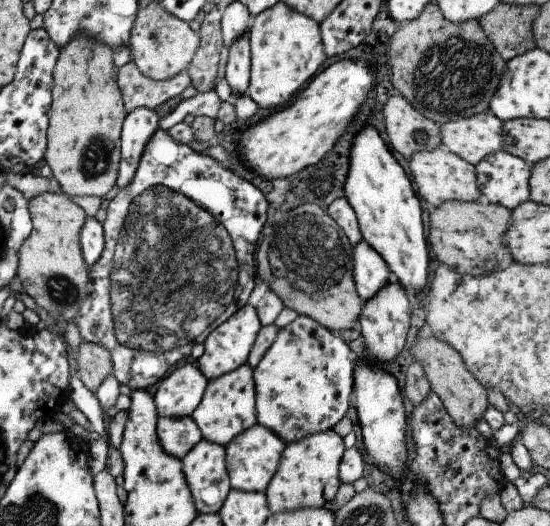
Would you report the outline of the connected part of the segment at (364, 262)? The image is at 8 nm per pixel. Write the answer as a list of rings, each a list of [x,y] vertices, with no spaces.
[[[365,240],[352,246],[352,280],[363,302],[388,282],[389,269],[385,265],[384,259]]]

